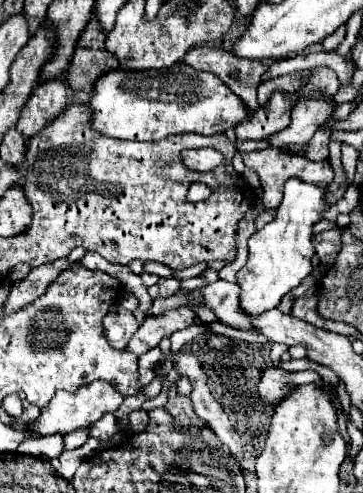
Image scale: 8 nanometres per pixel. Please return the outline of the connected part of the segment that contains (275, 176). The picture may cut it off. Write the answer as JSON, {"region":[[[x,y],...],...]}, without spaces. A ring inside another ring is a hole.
{"region":[[[266,147],[262,151],[252,151],[252,153],[240,153],[244,165],[252,171],[258,173],[260,177],[260,183],[262,183],[262,189],[264,189],[264,195],[262,195],[262,203],[266,209],[276,209],[278,203],[282,201],[282,187],[284,187],[284,181],[290,179],[290,177],[300,177],[302,181],[308,181],[308,183],[318,183],[320,187],[326,187],[332,183],[334,179],[334,171],[330,167],[330,163],[326,161],[320,161],[320,163],[314,163],[314,161],[308,161],[296,153],[290,153],[290,151],[282,151],[282,149],[274,149],[274,147]]]}

